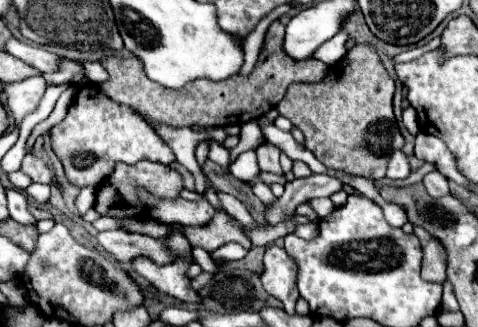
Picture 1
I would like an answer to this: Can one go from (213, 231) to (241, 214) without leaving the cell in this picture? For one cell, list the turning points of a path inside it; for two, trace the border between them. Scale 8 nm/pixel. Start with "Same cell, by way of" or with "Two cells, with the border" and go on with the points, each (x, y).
Two cells, with the border (217, 192), (218, 198), (220, 199), (220, 202), (222, 203), (224, 210), (230, 216), (232, 216), (232, 218), (235, 218), (244, 227)

